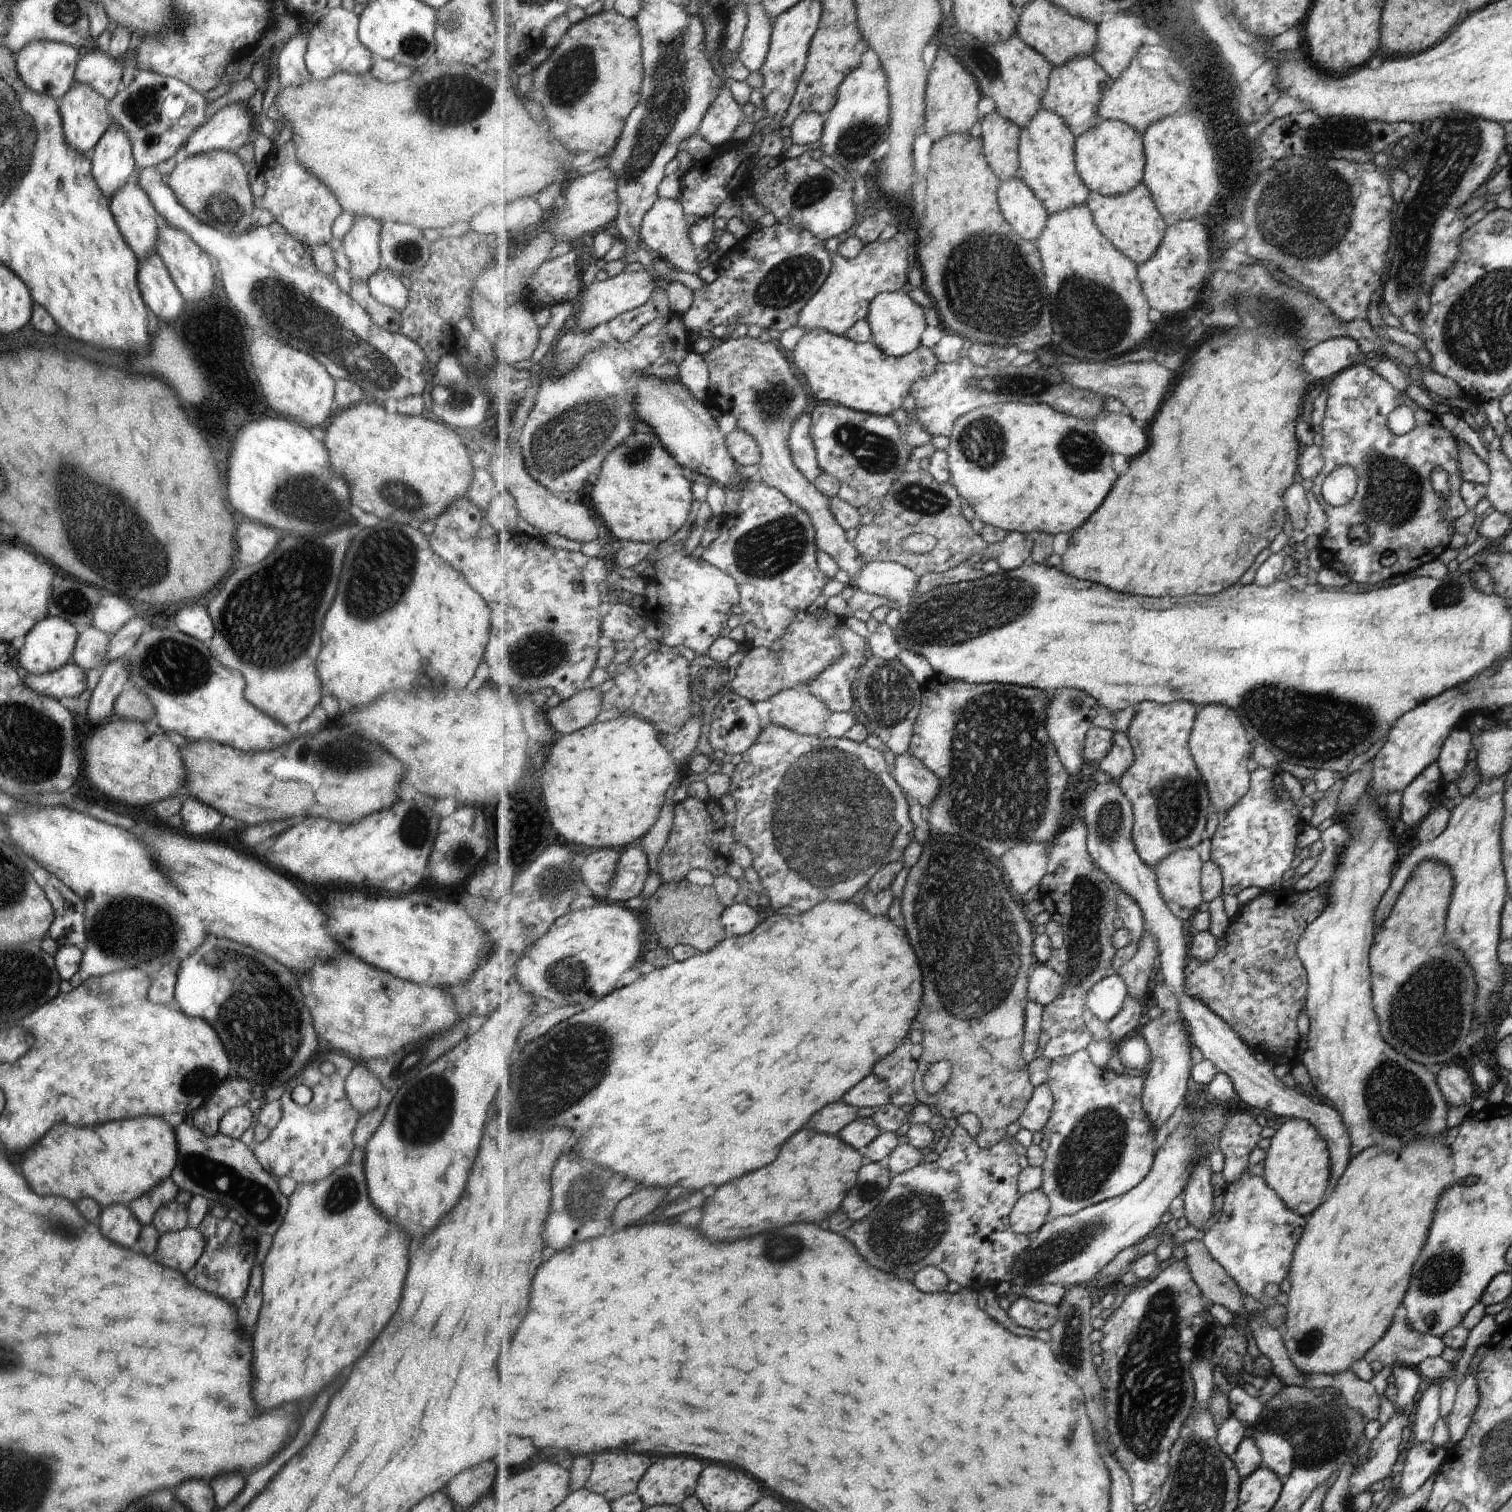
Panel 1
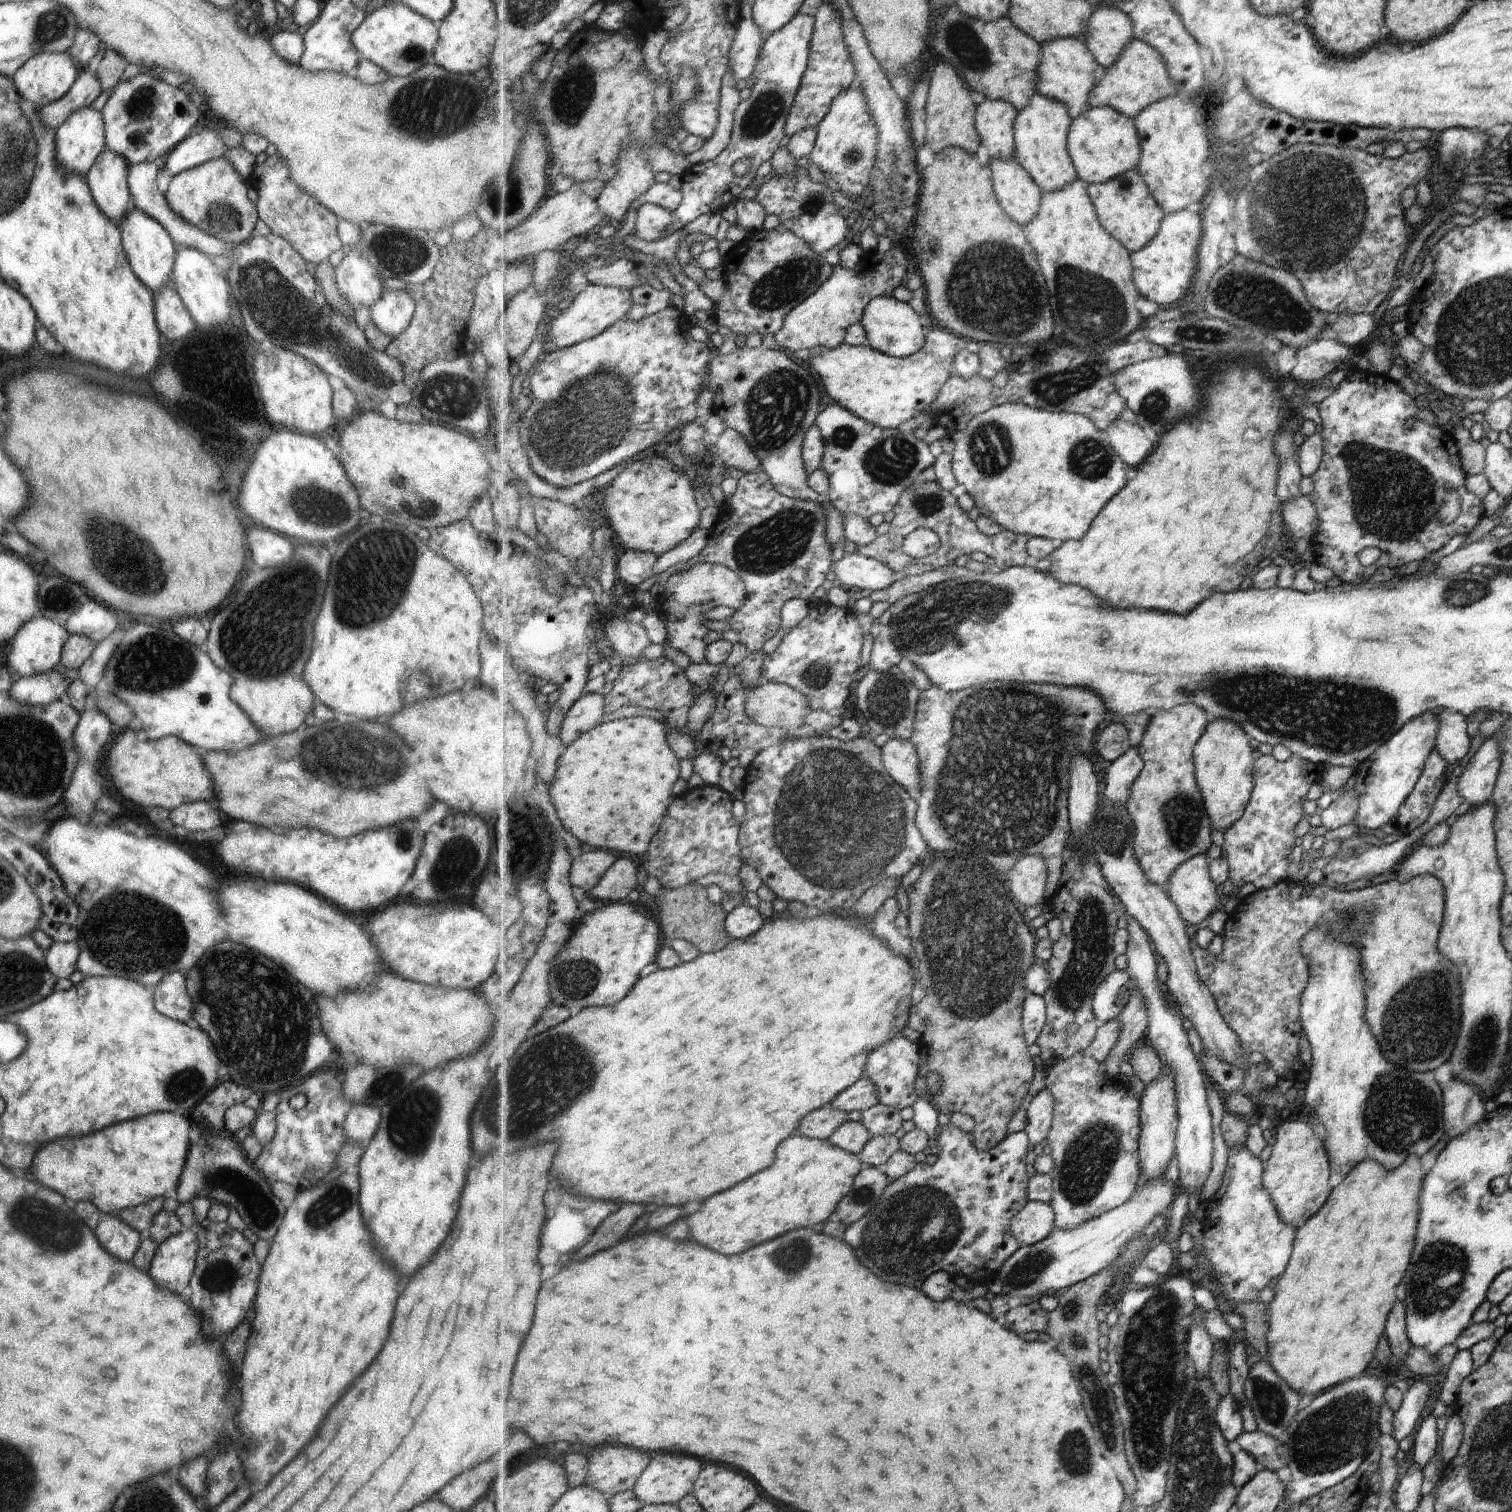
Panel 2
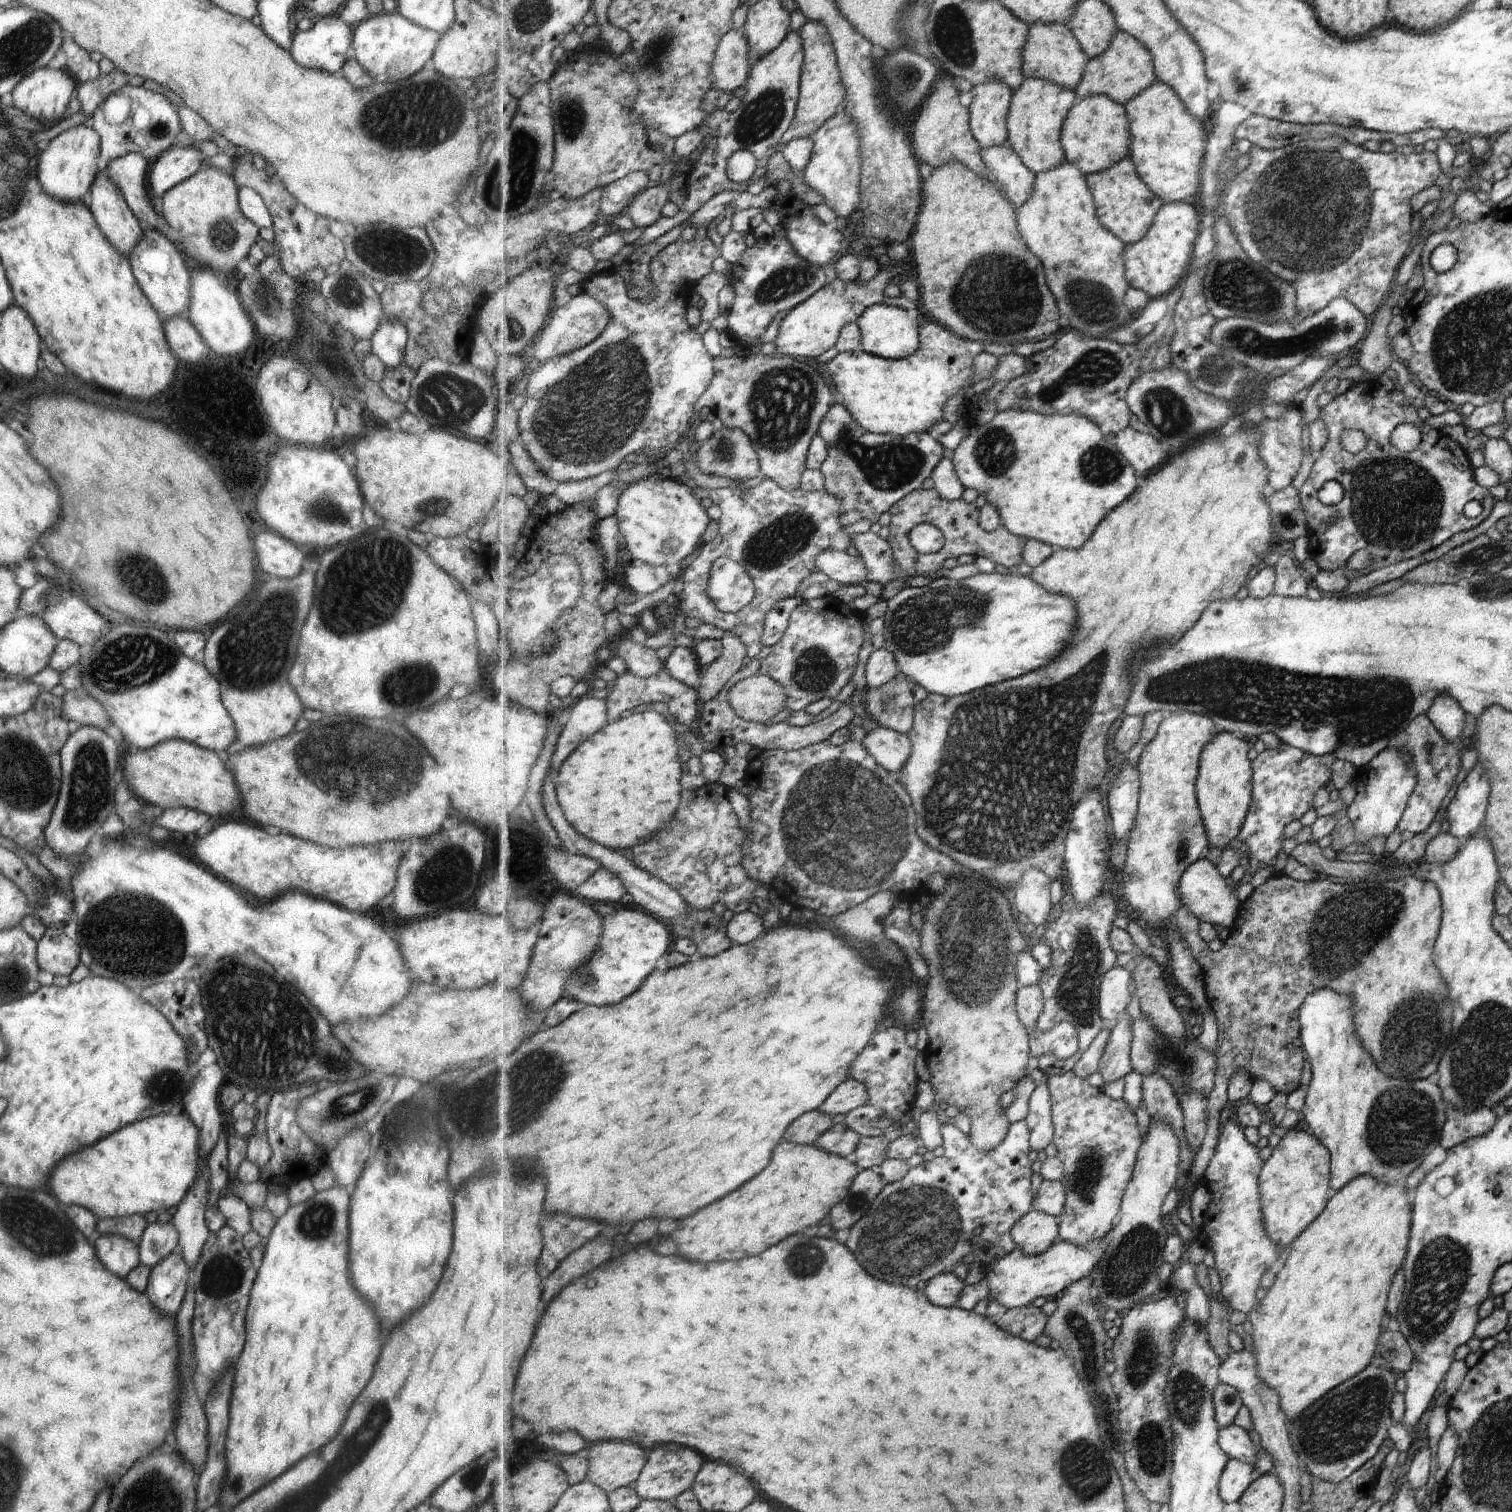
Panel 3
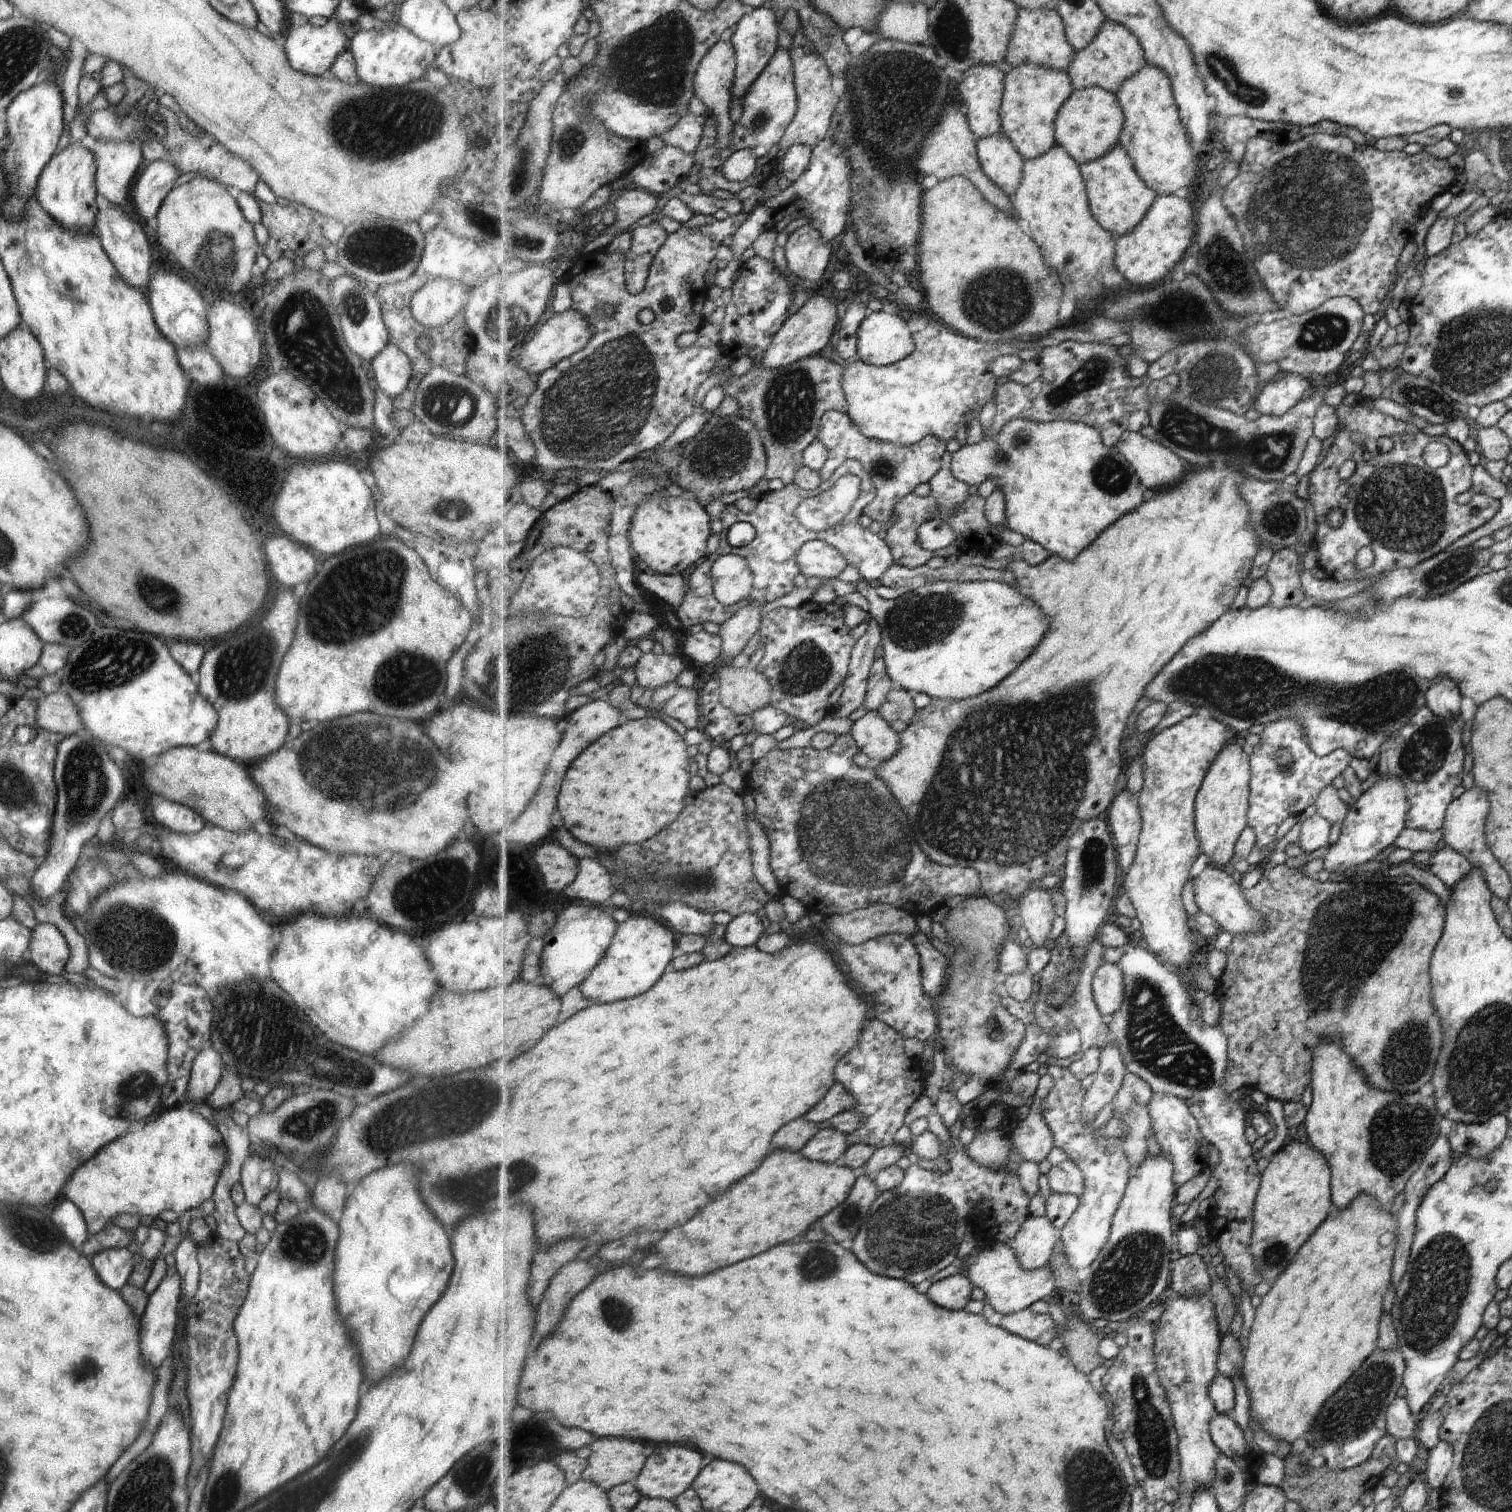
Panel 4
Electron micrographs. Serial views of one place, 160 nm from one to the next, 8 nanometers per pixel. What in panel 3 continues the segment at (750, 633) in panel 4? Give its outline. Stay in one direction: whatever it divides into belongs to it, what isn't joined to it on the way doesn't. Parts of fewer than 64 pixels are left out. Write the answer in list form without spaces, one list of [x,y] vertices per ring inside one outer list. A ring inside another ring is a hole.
[[[727,631],[723,641],[724,654],[710,665],[706,676],[702,677],[702,684],[698,689],[702,708],[708,701],[720,696],[728,682],[745,667],[744,662],[749,656],[748,647],[736,633]]]

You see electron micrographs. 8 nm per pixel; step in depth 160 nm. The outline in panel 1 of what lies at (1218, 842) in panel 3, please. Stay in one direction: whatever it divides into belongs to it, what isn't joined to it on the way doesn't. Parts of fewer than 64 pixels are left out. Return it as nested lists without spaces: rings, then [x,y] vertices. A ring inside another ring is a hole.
[[[1210,704],[1203,707],[1198,714],[1191,740],[1194,759],[1202,776],[1205,776],[1214,806],[1222,816],[1234,810],[1252,788],[1253,772],[1250,772],[1248,764],[1254,758],[1255,748],[1252,748],[1244,726],[1243,716],[1238,716],[1232,708],[1224,704]]]

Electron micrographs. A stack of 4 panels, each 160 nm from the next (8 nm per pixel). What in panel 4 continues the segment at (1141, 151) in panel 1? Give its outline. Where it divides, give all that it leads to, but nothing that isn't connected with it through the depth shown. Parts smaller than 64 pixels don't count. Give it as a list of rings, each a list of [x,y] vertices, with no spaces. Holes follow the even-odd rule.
[[[1099,86],[1075,90],[1058,117],[1057,144],[1064,147],[1081,165],[1091,163],[1104,158],[1121,144],[1125,124],[1125,108],[1116,93]]]

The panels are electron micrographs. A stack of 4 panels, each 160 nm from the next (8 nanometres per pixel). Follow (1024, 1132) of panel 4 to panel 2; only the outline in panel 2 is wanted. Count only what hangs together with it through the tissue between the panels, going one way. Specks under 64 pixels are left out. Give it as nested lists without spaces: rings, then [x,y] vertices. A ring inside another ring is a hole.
[[[1050,1089],[1031,1098],[1027,1106],[1028,1126],[1032,1144],[1047,1142],[1055,1121],[1055,1098]]]

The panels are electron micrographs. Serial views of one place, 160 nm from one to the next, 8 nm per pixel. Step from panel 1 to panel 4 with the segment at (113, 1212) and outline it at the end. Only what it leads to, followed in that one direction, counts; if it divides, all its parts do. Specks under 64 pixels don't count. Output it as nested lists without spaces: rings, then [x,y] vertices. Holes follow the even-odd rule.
[[[128,1247],[109,1248],[94,1255],[91,1262],[102,1282],[107,1287],[119,1291],[128,1283],[137,1258]]]

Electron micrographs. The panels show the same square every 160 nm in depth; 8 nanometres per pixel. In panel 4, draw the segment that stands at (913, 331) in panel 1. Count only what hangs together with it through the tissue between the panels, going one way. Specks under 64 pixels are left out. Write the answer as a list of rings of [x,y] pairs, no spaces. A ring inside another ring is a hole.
[[[905,312],[872,313],[859,332],[859,358],[883,367],[898,364],[913,355],[917,341],[906,319]]]

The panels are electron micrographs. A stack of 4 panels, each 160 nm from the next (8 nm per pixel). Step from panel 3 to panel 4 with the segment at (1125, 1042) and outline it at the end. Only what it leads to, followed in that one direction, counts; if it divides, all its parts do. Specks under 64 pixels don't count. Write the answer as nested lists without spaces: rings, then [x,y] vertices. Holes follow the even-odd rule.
[[[1115,1041],[1110,1043],[1103,1050],[1096,1079],[1088,1088],[1089,1093],[1083,1110],[1083,1119],[1086,1122],[1093,1123],[1096,1128],[1110,1122],[1115,1116],[1115,1099],[1123,1089],[1129,1072],[1122,1049]]]

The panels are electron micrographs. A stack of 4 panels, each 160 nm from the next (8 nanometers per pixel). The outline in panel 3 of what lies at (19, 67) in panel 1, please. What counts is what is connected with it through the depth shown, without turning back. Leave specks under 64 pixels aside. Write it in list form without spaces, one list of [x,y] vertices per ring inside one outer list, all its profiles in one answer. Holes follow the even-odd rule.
[[[42,67],[26,75],[11,90],[13,106],[25,112],[25,115],[35,118],[44,128],[52,127],[64,118],[66,106],[74,88],[78,88],[76,80],[64,68]]]

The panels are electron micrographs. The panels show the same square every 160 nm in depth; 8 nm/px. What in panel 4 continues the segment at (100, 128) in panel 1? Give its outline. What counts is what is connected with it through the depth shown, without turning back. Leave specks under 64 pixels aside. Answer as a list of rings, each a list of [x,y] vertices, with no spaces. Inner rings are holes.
[[[82,141],[69,143],[59,154],[53,154],[42,169],[35,186],[35,197],[59,225],[93,230],[100,208],[95,177],[97,171],[98,162],[92,151]]]

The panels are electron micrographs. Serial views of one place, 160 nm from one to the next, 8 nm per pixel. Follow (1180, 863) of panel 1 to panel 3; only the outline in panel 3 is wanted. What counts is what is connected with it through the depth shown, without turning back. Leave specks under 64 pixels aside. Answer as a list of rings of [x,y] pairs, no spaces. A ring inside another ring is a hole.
[[[1210,855],[1194,863],[1182,877],[1180,890],[1183,904],[1190,908],[1202,922],[1229,929],[1236,924],[1243,902],[1238,900],[1236,890],[1230,888],[1228,880],[1220,872],[1215,855]]]

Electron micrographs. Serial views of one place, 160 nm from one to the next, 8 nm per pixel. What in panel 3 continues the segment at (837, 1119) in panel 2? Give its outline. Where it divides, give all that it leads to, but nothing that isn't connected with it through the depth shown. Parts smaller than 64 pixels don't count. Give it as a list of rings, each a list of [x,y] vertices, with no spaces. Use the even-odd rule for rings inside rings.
[[[821,1110],[807,1112],[801,1116],[786,1134],[784,1141],[801,1145],[816,1145],[829,1130],[834,1128],[834,1117]]]

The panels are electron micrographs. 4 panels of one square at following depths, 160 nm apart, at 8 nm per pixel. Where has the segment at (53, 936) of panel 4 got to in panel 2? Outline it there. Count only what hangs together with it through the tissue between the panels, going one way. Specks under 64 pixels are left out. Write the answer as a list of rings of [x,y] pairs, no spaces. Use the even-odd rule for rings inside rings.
[[[53,941],[45,952],[45,961],[50,972],[57,978],[70,978],[77,970],[79,946],[75,941]]]

